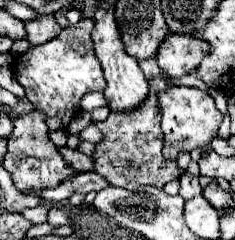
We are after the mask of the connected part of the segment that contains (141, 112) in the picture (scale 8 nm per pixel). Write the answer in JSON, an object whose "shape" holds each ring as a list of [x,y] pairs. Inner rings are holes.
{"shape":[[[169,75],[161,77],[151,77],[149,79],[149,95],[147,101],[143,101],[139,107],[131,111],[111,111],[109,117],[103,123],[95,123],[105,139],[95,147],[95,171],[107,179],[109,185],[113,187],[123,187],[123,189],[137,189],[141,185],[155,185],[163,187],[173,179],[179,179],[185,171],[177,167],[177,162],[165,159],[161,155],[163,147],[163,131],[159,127],[161,123],[161,107],[157,95],[165,89],[173,87],[173,81]]]}

